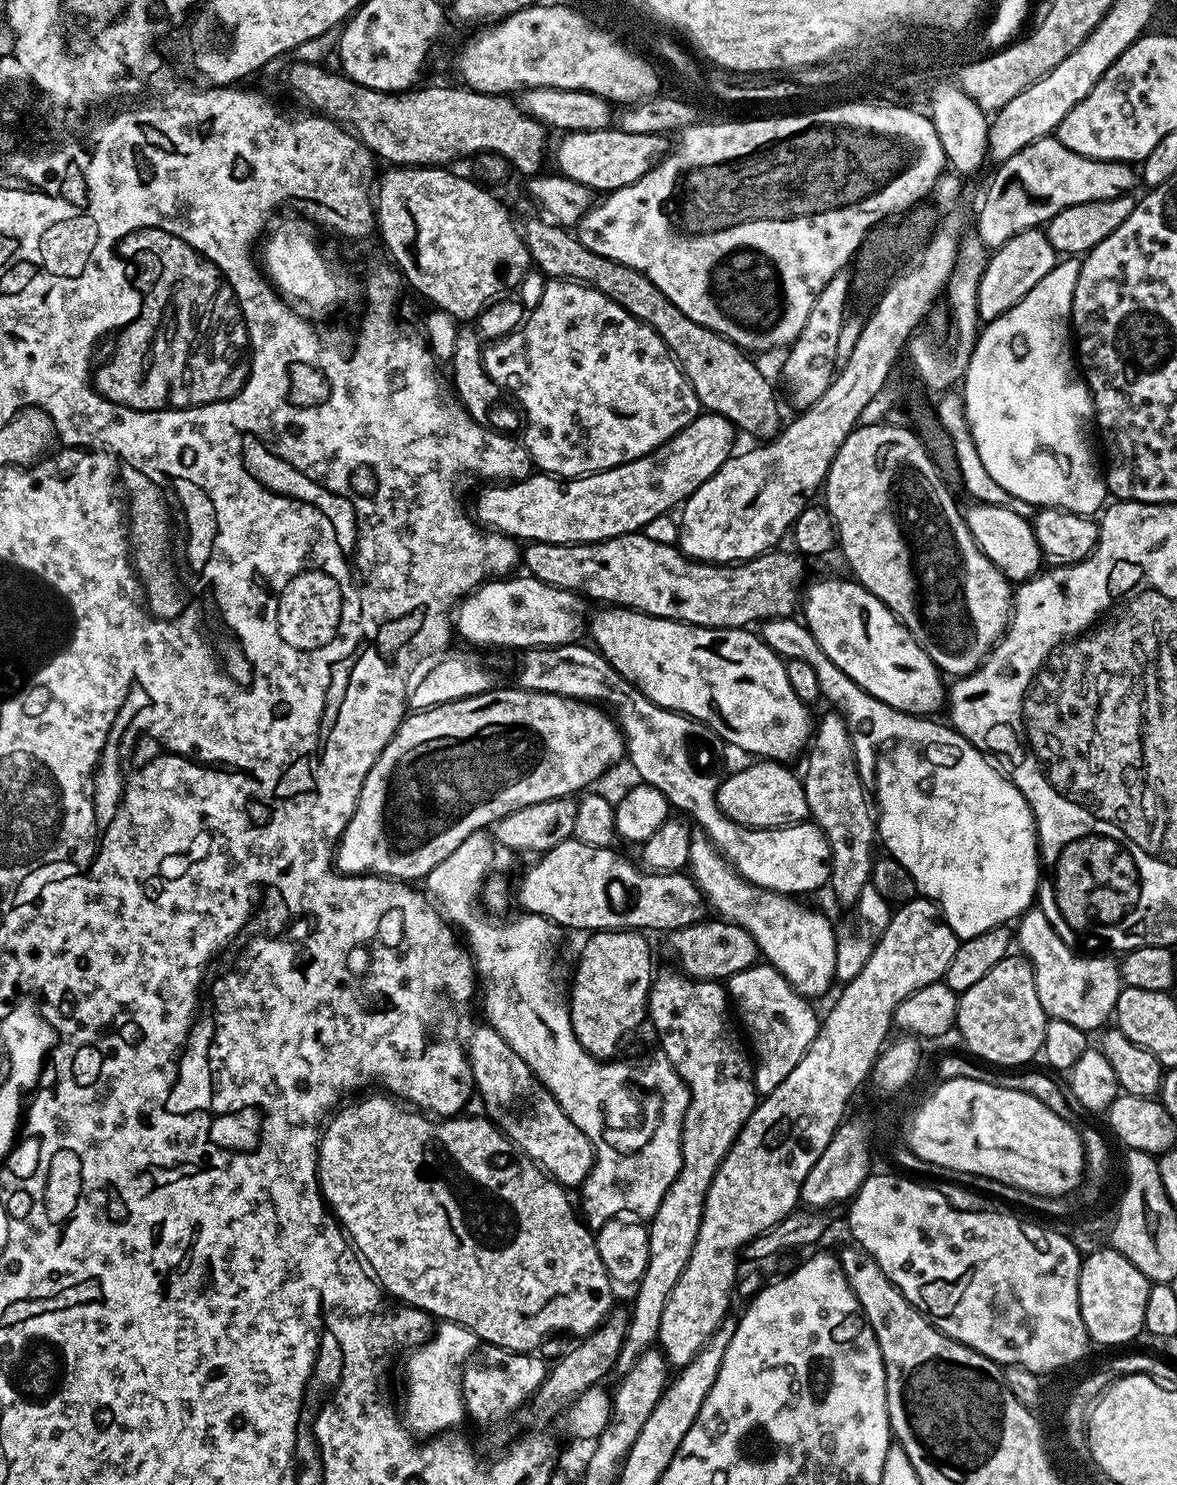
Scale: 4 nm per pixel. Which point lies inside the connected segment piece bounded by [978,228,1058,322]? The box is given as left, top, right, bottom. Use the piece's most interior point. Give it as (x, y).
(1014, 269)

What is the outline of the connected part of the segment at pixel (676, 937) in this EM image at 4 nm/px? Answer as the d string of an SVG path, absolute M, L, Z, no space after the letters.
M705 918L696 924L679 928L676 932L671 933L670 940L672 940L672 952L676 955L677 962L680 963L679 971L683 975L691 976L694 980L724 982L728 977L752 967L758 960L758 949L752 935L742 926L723 918Z

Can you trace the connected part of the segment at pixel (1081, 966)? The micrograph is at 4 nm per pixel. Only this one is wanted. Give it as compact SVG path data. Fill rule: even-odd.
M1042 911L1025 912L1018 927L1019 951L1034 970L1038 1002L1042 1002L1044 1013L1053 1020L1070 1022L1070 1026L1078 1026L1089 1034L1095 1033L1095 1028L1103 1029L1113 1019L1122 987L1119 963L1115 959L1107 960L1104 954L1081 954L1073 945L1062 942Z

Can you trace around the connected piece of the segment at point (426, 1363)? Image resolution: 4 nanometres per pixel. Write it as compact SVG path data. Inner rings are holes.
M446 1320L437 1323L432 1335L429 1336L423 1344L411 1349L411 1351L407 1353L408 1361L406 1361L404 1364L404 1412L402 1408L402 1419L409 1432L420 1438L432 1438L437 1434L444 1434L449 1430L455 1429L452 1428L455 1426L455 1424L460 1424L463 1422L463 1420L466 1420L466 1409L464 1406L464 1365L468 1363L468 1359L470 1359L470 1357L472 1357L472 1355L476 1352L477 1347L478 1341L476 1339L476 1335L472 1333L469 1328Z

